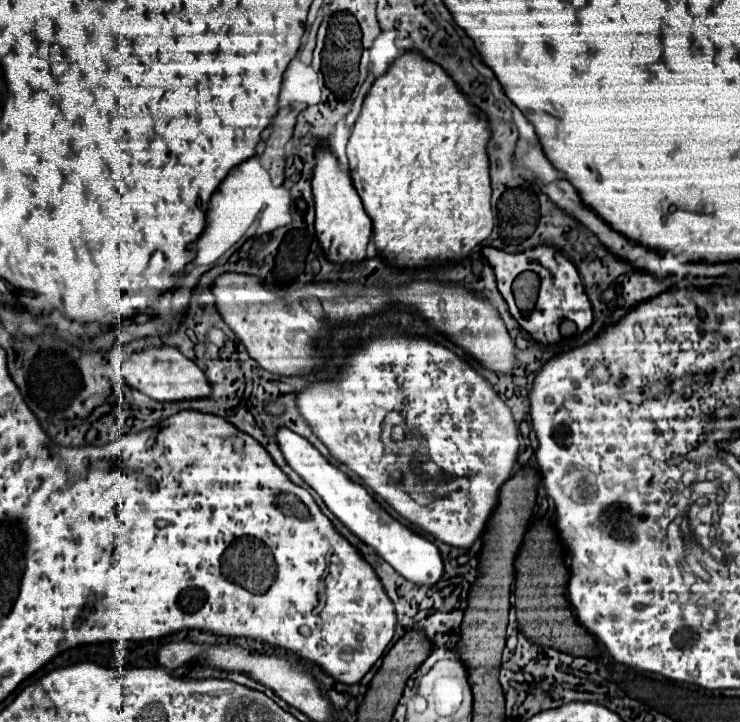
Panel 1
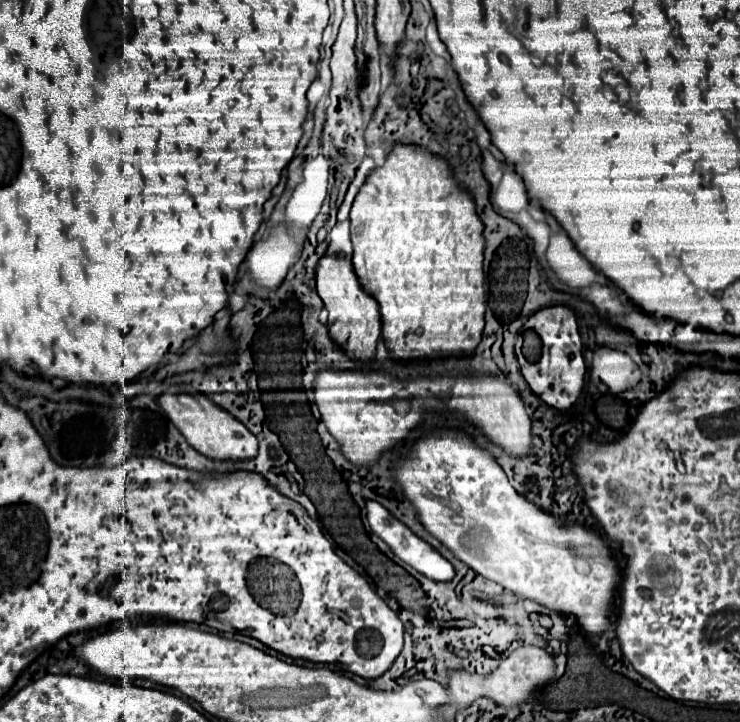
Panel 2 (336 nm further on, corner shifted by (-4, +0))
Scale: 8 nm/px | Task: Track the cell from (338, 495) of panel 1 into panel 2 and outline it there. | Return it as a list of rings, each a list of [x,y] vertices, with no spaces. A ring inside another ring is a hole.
[[[368,501],[366,503],[366,509],[368,509],[368,521],[370,521],[370,527],[372,531],[388,543],[388,547],[394,551],[396,557],[400,557],[404,563],[408,563],[410,567],[414,567],[418,573],[426,575],[428,579],[432,581],[452,581],[454,577],[454,567],[432,547],[428,545],[426,541],[422,541],[420,537],[416,537],[404,523],[400,523],[396,517],[392,517],[380,503],[376,501]]]

